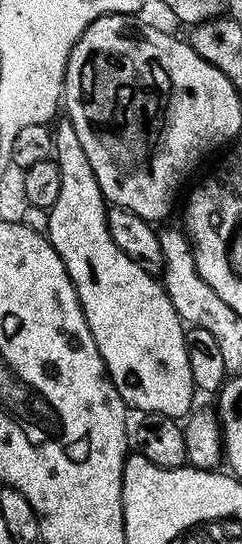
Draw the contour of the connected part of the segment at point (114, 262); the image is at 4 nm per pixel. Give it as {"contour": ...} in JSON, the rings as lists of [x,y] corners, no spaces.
{"contour":[[[58,120],[56,125],[52,130],[52,156],[59,167],[59,199],[55,199],[47,211],[47,236],[59,259],[63,259],[63,267],[67,267],[71,283],[77,288],[87,327],[91,327],[91,335],[95,339],[95,347],[99,347],[105,370],[130,410],[142,409],[145,415],[157,413],[161,417],[174,419],[188,418],[194,408],[195,390],[185,346],[186,326],[175,311],[164,284],[158,278],[156,281],[142,262],[132,261],[123,255],[123,251],[119,251],[119,247],[115,247],[115,239],[111,239],[111,231],[107,231],[107,202],[95,179],[95,171],[91,171],[91,163],[87,163],[83,143],[79,143],[79,135],[75,135],[75,127],[69,120]]]}

